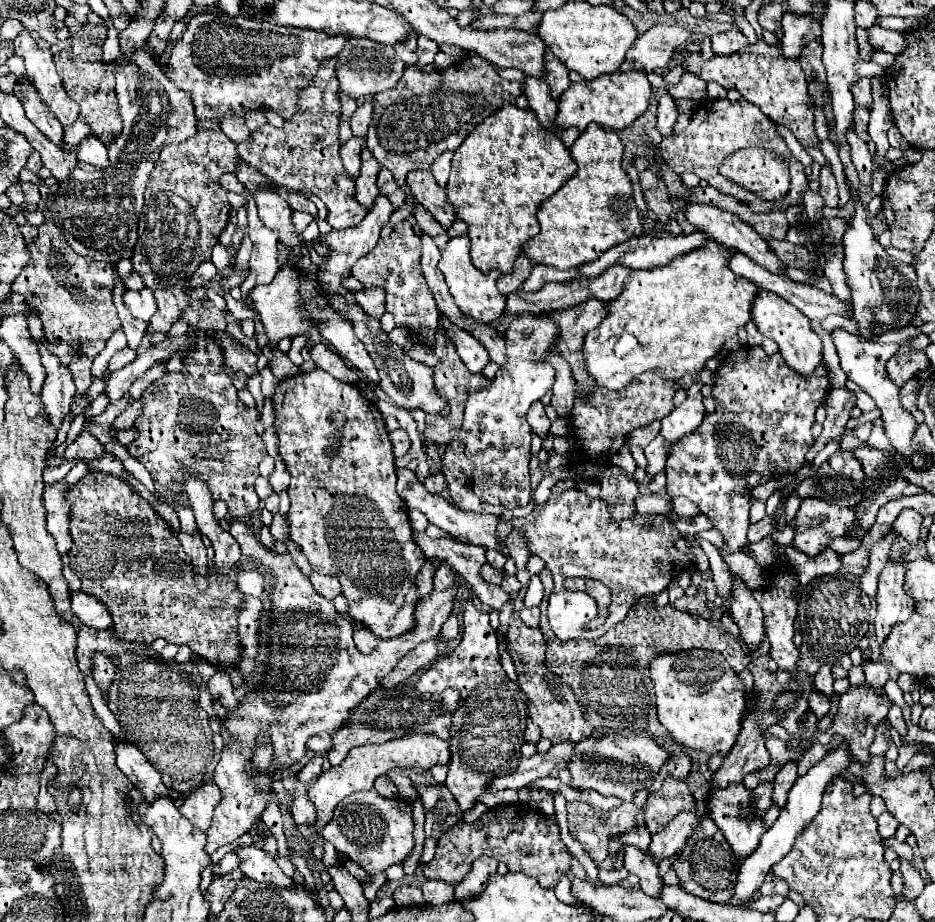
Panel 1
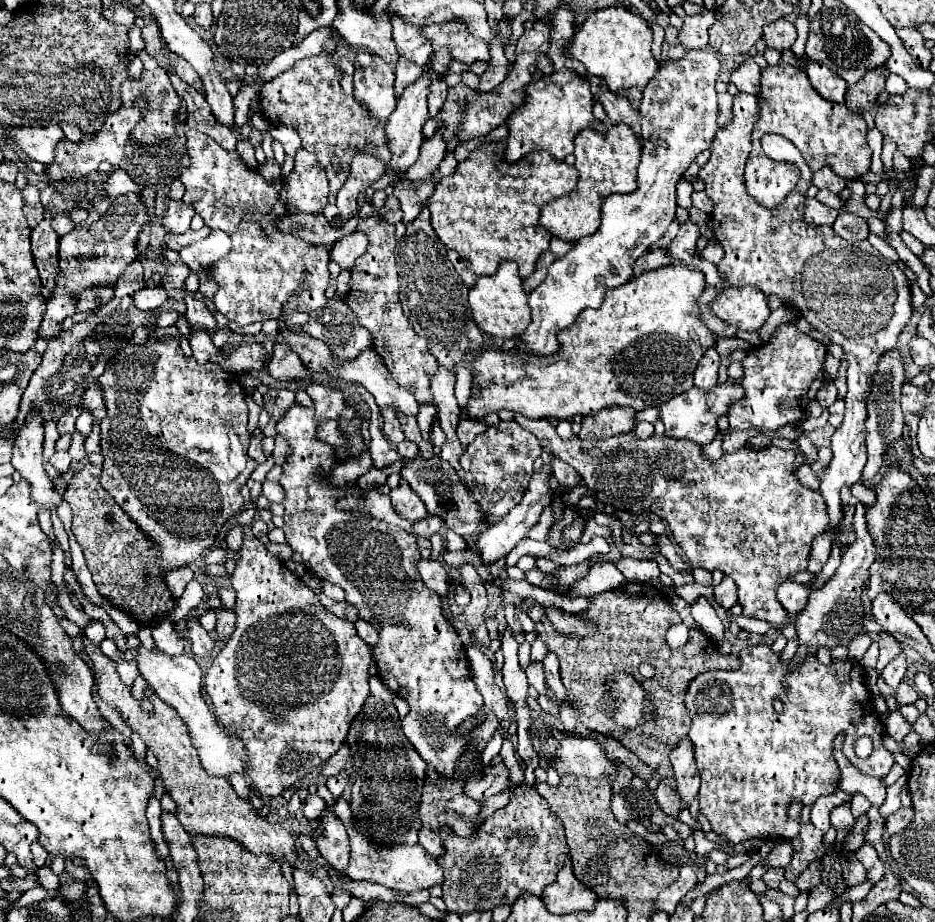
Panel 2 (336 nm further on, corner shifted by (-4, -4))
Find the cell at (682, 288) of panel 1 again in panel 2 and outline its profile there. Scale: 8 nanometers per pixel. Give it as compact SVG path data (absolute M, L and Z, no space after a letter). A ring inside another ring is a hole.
M669 264L669 266L663 266L663 268L657 268L657 270L649 270L649 272L643 272L639 278L631 278L627 284L623 286L617 286L617 288L611 288L603 300L603 304L593 310L593 308L585 308L581 312L581 316L577 318L577 322L573 324L573 328L567 328L563 334L559 334L559 340L561 340L561 352L557 356L551 356L551 358L531 358L529 364L525 366L525 362L521 358L515 358L515 352L501 352L501 350L495 350L495 348L489 348L487 352L483 352L475 362L473 362L473 380L481 386L481 398L469 398L469 404L467 404L467 414L471 418L483 418L491 412L497 412L501 408L505 410L511 410L511 412L519 412L527 418L559 418L559 420L565 420L565 418L573 418L575 414L581 414L581 416L595 416L599 410L607 408L607 406L631 406L633 410L645 410L647 406L661 406L665 400L671 400L673 396L681 394L681 392L687 392L693 380L693 372L701 360L701 354L707 350L707 348L713 348L715 346L715 334L711 330L707 330L705 322L701 320L701 312L699 312L699 296L703 294L703 290L707 288L705 284L705 274L699 272L699 270L691 270L683 264Z

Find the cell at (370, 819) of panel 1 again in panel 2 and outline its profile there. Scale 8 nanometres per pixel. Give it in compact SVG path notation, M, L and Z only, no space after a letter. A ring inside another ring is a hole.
M339 798L335 802L333 812L343 822L343 826L349 834L349 842L351 842L351 858L349 858L349 868L345 872L349 878L377 882L377 884L383 884L397 892L415 892L421 888L431 888L433 884L441 884L441 880L443 880L441 866L437 864L437 860L433 856L429 856L425 852L425 848L421 844L413 844L413 846L409 846L409 844L393 844L393 846L375 844L375 840L365 834L365 828L357 824L355 814L351 810L351 802L345 798Z

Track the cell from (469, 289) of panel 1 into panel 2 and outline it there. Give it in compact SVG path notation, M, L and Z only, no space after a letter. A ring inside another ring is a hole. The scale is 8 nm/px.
M501 262L495 276L481 276L469 290L469 304L477 326L495 338L515 338L529 326L531 320L531 308L515 262Z

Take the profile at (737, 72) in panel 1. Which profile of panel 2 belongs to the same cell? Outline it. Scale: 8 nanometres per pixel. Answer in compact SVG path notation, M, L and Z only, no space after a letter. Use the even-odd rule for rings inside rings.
M779 62L761 70L759 92L759 118L765 112L765 134L775 132L791 140L803 154L809 168L829 166L837 176L861 178L869 172L871 148L867 144L867 124L863 116L849 112L841 104L829 104L829 100L817 96L803 70Z

